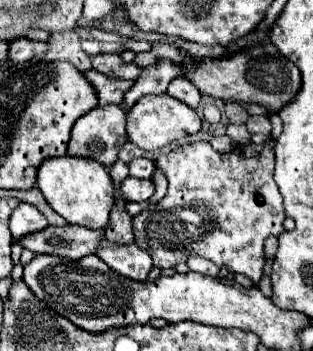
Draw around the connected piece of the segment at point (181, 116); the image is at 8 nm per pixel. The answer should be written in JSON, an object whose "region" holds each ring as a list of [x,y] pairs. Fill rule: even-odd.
{"region":[[[146,95],[140,99],[140,103],[136,103],[136,107],[132,107],[132,113],[128,113],[128,137],[144,151],[154,151],[186,135],[192,135],[200,131],[200,125],[202,119],[196,115],[196,111],[170,95]]]}

